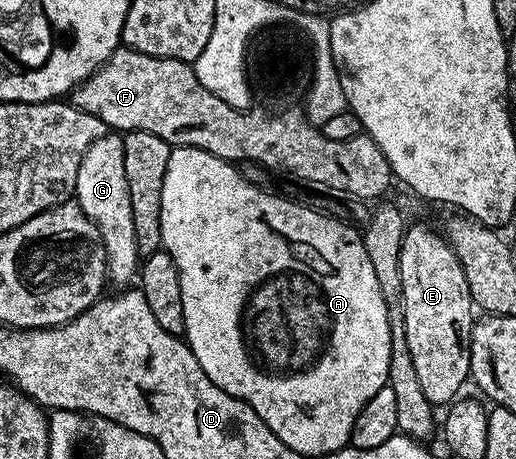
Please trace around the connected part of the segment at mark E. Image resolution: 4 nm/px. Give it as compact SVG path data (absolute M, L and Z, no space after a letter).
M422 224L407 227L400 246L400 290L408 354L412 354L424 398L435 406L449 405L461 393L462 383L470 380L470 335L476 305L470 297L468 278L464 278L450 241L441 231L433 232Z

